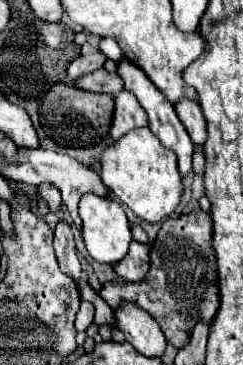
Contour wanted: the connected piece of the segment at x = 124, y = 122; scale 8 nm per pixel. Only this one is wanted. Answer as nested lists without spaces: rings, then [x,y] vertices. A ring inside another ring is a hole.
[[[122,89],[120,93],[114,95],[114,113],[112,113],[112,125],[110,125],[110,133],[108,133],[110,139],[116,141],[124,133],[128,133],[136,127],[144,127],[146,123],[148,123],[148,117],[130,91]]]

